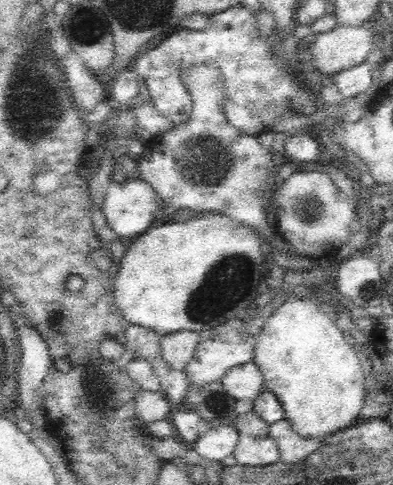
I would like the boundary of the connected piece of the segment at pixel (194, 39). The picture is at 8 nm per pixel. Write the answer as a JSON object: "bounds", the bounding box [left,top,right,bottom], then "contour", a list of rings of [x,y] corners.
{"bounds":[132,3,300,135],"contour":[[[242,3],[228,10],[209,15],[209,23],[204,30],[181,29],[168,36],[166,40],[156,46],[147,47],[140,57],[132,64],[132,68],[137,75],[145,80],[147,90],[149,90],[150,101],[154,104],[156,111],[168,118],[175,125],[185,123],[193,108],[188,89],[182,85],[180,72],[186,64],[208,64],[218,67],[223,72],[225,86],[225,115],[230,125],[247,135],[261,134],[270,130],[276,119],[284,116],[286,112],[293,111],[290,107],[290,98],[296,96],[300,88],[300,79],[296,79],[294,73],[286,71],[282,59],[276,55],[277,49],[271,48],[267,38],[258,33],[256,27],[256,15]]]}

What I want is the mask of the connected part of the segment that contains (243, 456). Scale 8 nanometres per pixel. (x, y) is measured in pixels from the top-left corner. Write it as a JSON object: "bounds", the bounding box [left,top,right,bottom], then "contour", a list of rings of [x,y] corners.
{"bounds":[233,433,280,467],"contour":[[[239,433],[233,455],[238,464],[247,467],[263,467],[280,461],[278,445],[269,436],[256,439],[250,435]]]}

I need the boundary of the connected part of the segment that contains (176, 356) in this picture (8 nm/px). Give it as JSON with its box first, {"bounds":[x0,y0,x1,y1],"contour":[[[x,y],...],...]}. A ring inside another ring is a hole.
{"bounds":[160,331,200,370],"contour":[[[180,331],[160,335],[160,355],[172,369],[184,370],[200,342],[199,332]]]}

